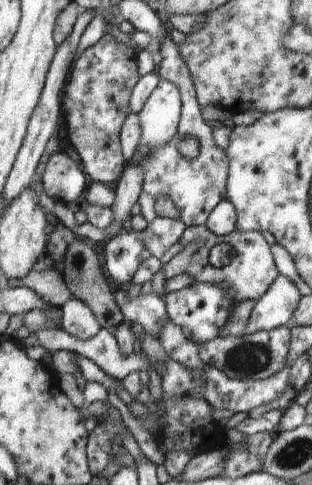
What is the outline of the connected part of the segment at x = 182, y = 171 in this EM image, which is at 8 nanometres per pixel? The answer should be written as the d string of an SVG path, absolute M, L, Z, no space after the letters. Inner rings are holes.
M166 31L166 37L160 45L160 52L162 56L159 66L159 76L166 81L174 82L181 90L181 121L180 128L178 129L177 136L170 141L170 145L164 145L162 149L158 149L156 153L150 153L144 159L142 153L138 153L136 157L136 165L146 165L145 183L141 189L140 205L141 214L148 223L156 219L155 203L158 197L168 197L172 199L172 203L176 205L176 209L180 211L180 219L186 227L188 226L201 226L205 225L210 212L222 199L226 199L228 192L228 179L229 179L229 158L225 150L216 147L214 143L214 133L212 129L204 123L202 119L202 110L200 102L197 100L196 85L192 85L192 79L188 75L188 69L184 65L184 59L180 57L180 53L176 51L176 44L170 41L170 34ZM192 135L198 139L200 149L198 157L194 159L184 159L178 151L178 143L180 137Z

